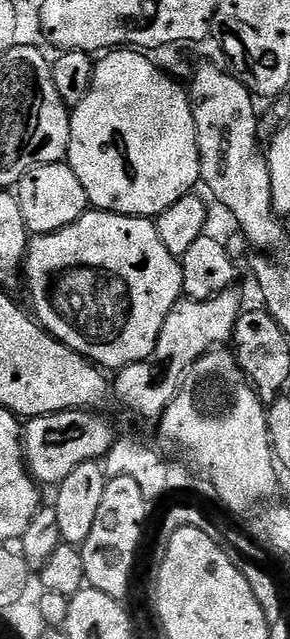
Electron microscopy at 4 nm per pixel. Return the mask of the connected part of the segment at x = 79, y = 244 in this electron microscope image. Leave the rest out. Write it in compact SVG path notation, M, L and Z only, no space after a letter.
M89 209L78 221L66 225L66 229L58 229L49 235L35 236L29 242L28 254L24 256L22 275L23 278L28 278L28 295L32 298L30 311L36 322L59 343L65 343L71 351L77 351L79 355L83 355L85 359L91 359L93 363L104 369L129 367L151 357L158 345L158 333L162 333L162 325L166 321L170 309L174 309L174 305L184 295L184 268L181 260L172 255L170 249L166 249L155 222L151 218L139 215L116 215L113 211Z

